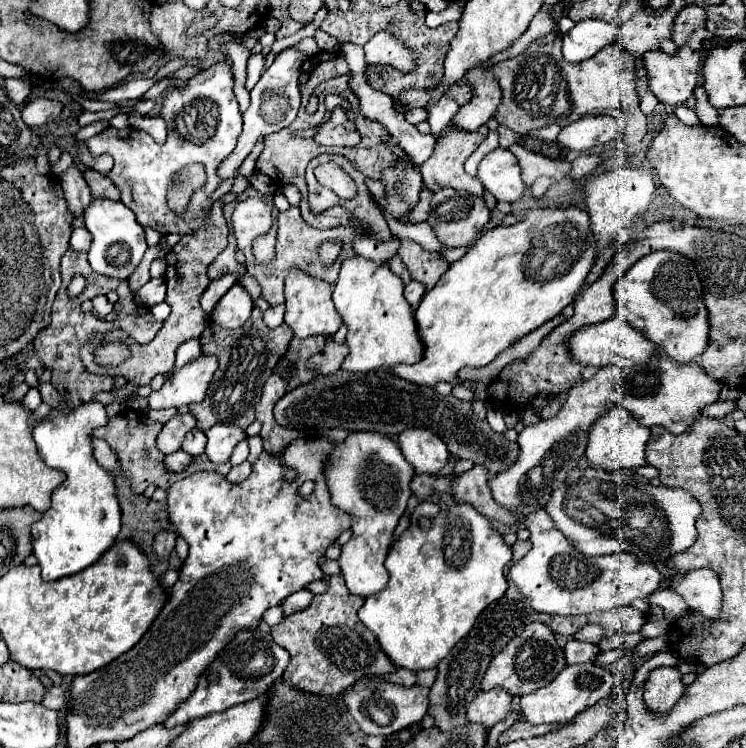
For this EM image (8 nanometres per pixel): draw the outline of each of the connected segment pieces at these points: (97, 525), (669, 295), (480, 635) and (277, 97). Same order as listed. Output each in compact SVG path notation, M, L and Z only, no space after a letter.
M91 401L75 409L71 415L53 409L53 413L33 431L41 459L49 467L67 473L65 483L53 491L53 503L49 511L43 513L43 517L31 529L33 555L39 561L41 577L45 581L75 575L91 567L119 537L121 511L115 497L113 477L109 471L97 465L89 439L91 431L107 421L109 417L105 405Z
M655 251L641 257L615 285L615 299L619 315L639 329L647 339L679 362L695 361L709 343L709 313L703 301L703 287L699 273L689 257L675 251Z
M509 583L507 593L499 601L495 601L487 609L483 609L483 613L479 615L471 633L463 641L459 641L459 645L455 645L455 649L451 649L451 653L439 663L437 679L429 693L429 709L427 709L427 715L431 715L435 719L435 727L439 727L443 731L451 731L455 727L467 725L467 705L471 703L471 697L475 697L475 693L481 689L481 679L483 679L491 659L503 649L503 645L507 645L507 641L517 637L525 629L527 623L535 623L535 621L549 625L555 635L569 635L569 637L573 637L575 631L579 631L583 625L587 625L585 615L567 615L565 617L565 615L537 613L535 609L531 609L531 605L527 605L527 601L519 593L519 589L515 589L515 585Z
M287 47L285 51L281 51L275 57L273 65L267 71L263 71L261 79L253 87L251 105L243 113L243 133L239 135L239 143L237 143L235 151L231 153L231 157L227 157L227 161L223 161L223 165L219 167L219 175L223 179L229 179L229 177L237 175L237 167L251 153L251 149L257 145L259 139L265 139L267 135L277 133L277 131L289 127L295 121L297 109L299 109L299 101L301 101L301 95L299 95L299 89L297 89L297 85L299 85L299 71L301 71L301 65L305 61L307 61L307 55L303 55L297 47Z

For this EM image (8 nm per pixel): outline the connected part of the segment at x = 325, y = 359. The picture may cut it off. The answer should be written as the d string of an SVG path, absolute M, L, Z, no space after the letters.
M329 341L325 345L325 349L317 355L313 355L309 361L307 361L307 369L313 369L321 375L329 375L329 373L335 373L343 359L347 357L349 349L347 349L347 343L337 343L337 341Z

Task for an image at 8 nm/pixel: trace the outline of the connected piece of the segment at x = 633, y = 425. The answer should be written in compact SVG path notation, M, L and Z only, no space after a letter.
M615 407L615 409L611 409L611 413L603 415L603 419L599 419L593 425L585 457L589 461L589 467L593 467L593 469L603 469L603 471L613 471L613 469L621 469L621 467L637 469L641 465L645 465L647 439L649 439L649 429L641 427L639 421L635 421L635 417L631 417L625 409Z

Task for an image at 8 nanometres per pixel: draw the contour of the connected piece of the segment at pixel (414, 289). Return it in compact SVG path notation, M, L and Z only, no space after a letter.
M411 281L411 283L405 287L405 299L409 301L409 305L411 305L413 309L419 305L423 293L425 293L425 287L423 287L421 283L417 283L417 281Z

